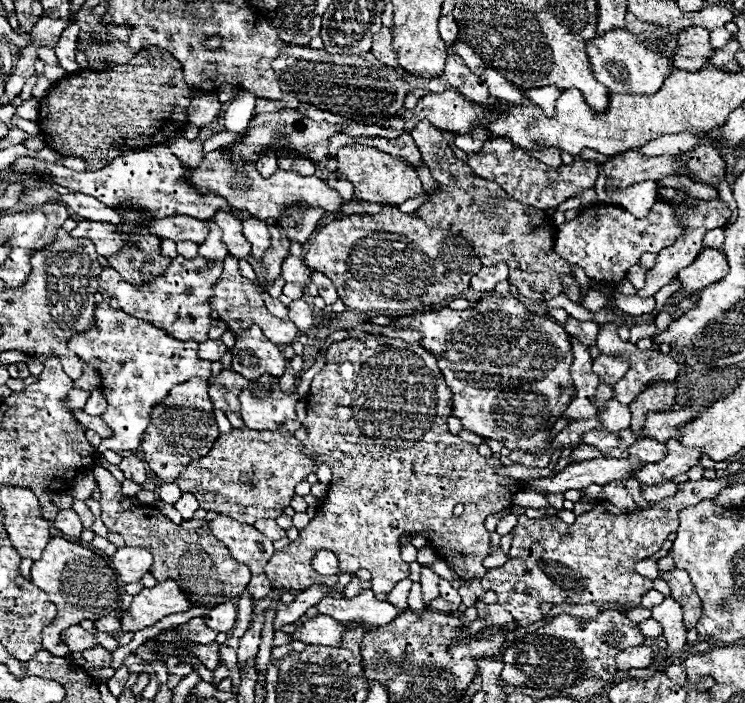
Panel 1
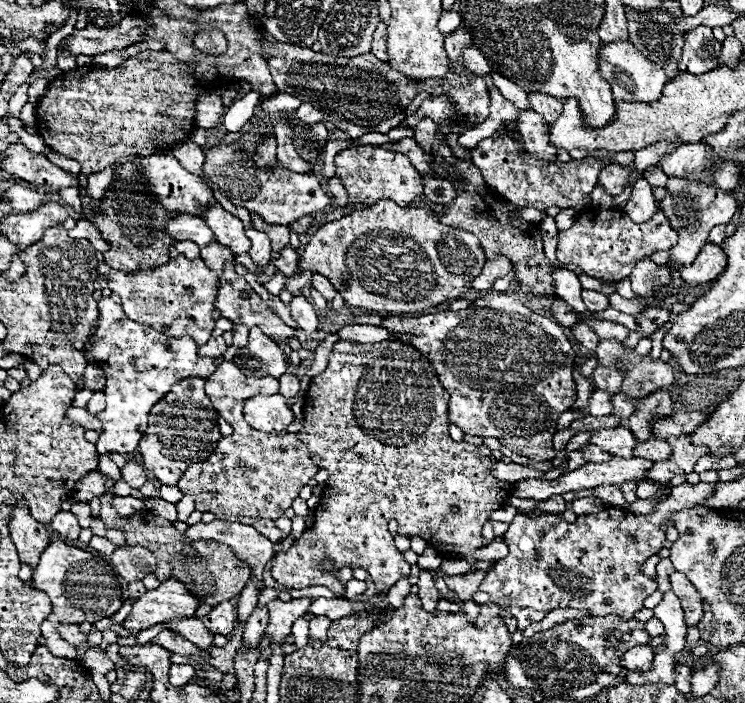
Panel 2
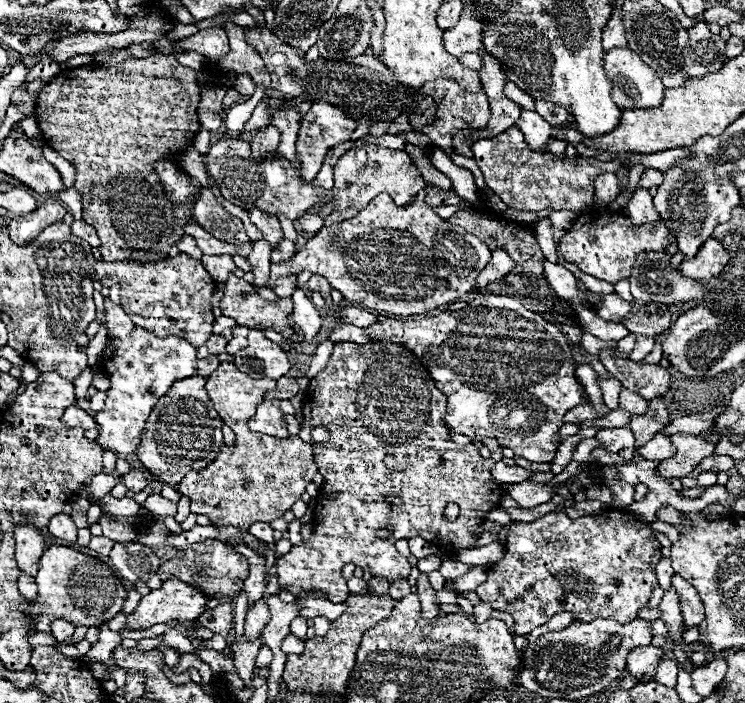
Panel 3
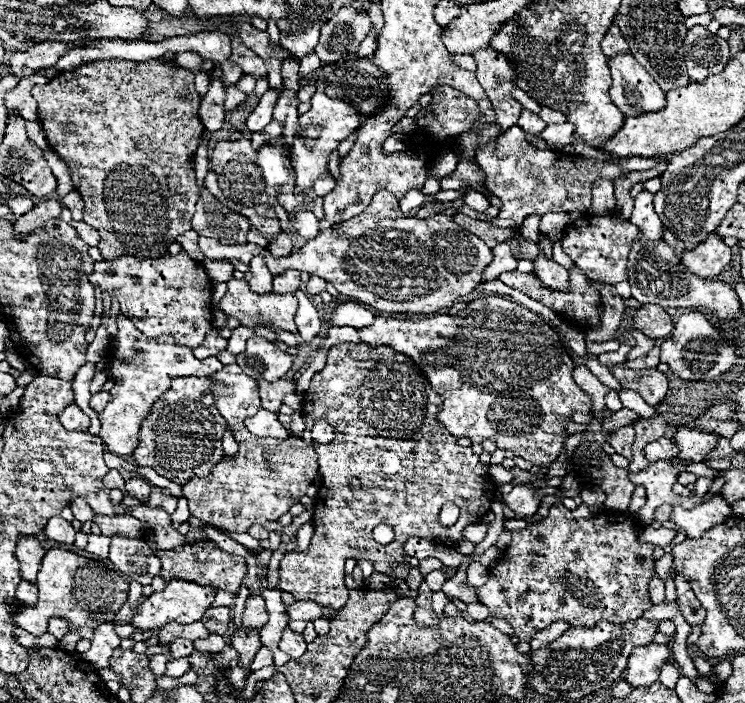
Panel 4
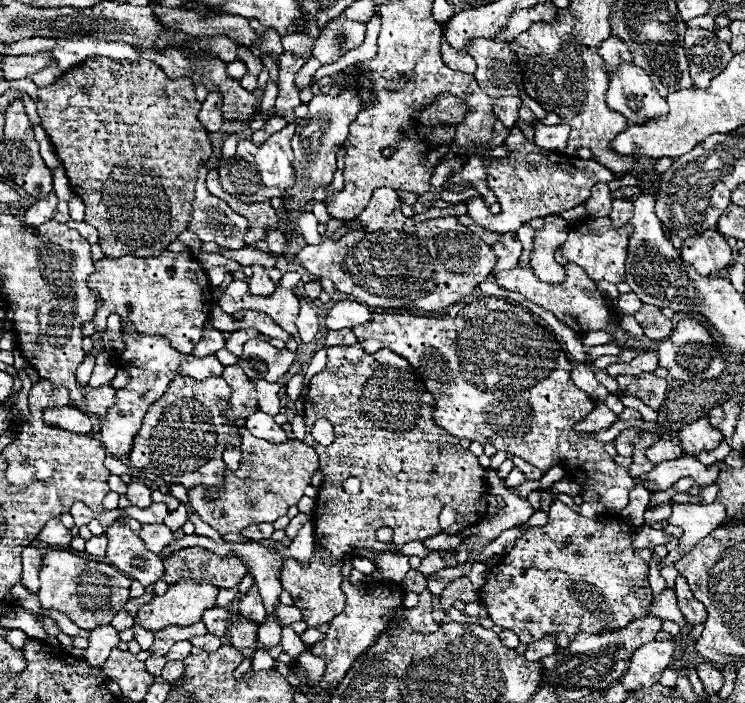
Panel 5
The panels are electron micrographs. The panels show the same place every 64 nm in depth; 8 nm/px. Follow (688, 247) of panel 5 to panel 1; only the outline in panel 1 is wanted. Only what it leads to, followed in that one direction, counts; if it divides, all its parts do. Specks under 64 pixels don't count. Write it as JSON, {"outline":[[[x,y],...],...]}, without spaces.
{"outline":[[[702,248],[698,258],[678,272],[680,284],[686,292],[698,294],[706,286],[718,282],[718,278],[724,278],[728,272],[726,256],[720,250],[714,248]]]}

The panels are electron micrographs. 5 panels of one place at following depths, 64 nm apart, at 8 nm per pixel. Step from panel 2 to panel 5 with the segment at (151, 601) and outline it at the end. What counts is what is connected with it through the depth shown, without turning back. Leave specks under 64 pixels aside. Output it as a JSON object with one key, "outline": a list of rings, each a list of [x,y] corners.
{"outline":[[[180,580],[170,586],[170,590],[164,596],[156,596],[152,602],[140,606],[136,624],[144,626],[150,632],[164,630],[166,626],[190,626],[200,622],[202,612],[208,608],[216,606],[216,596],[218,596],[218,586],[212,582],[194,582],[194,580]]]}

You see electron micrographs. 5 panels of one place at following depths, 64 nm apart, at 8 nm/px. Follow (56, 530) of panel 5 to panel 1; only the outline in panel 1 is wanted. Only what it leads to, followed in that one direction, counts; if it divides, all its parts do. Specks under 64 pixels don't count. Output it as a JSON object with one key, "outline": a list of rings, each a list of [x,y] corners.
{"outline":[[[72,508],[60,510],[60,512],[56,514],[56,518],[54,518],[54,528],[58,528],[60,532],[64,532],[64,534],[68,534],[68,536],[72,536],[72,538],[80,538],[80,532],[84,530],[78,514],[76,514]]]}

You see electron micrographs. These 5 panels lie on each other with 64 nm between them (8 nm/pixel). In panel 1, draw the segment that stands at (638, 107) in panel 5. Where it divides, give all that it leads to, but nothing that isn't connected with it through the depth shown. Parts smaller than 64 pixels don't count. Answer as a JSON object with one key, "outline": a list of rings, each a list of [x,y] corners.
{"outline":[[[612,30],[610,34],[604,36],[596,36],[594,40],[588,42],[588,58],[592,64],[592,72],[598,78],[598,82],[602,82],[612,94],[644,94],[644,96],[652,96],[656,94],[664,80],[670,74],[670,60],[662,54],[656,54],[652,50],[642,48],[642,44],[638,42],[638,38],[634,38],[632,34],[618,32]]]}

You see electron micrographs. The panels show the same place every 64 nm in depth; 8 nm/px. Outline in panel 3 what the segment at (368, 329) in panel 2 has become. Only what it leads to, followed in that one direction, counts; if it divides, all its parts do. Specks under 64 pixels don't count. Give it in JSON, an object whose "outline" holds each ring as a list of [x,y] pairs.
{"outline":[[[342,324],[342,326],[336,326],[328,338],[330,342],[354,342],[354,344],[368,344],[370,340],[366,338],[364,330],[362,328],[356,328],[352,324]]]}

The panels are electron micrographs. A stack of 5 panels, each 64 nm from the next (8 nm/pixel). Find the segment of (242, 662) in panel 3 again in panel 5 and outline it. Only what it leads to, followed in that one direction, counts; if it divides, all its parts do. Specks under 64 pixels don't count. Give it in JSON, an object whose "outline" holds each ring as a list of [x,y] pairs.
{"outline":[[[232,614],[230,620],[232,620],[232,624],[230,624],[232,646],[242,650],[244,658],[250,658],[258,650],[258,640],[256,640],[258,624],[250,618],[240,616],[240,614]]]}

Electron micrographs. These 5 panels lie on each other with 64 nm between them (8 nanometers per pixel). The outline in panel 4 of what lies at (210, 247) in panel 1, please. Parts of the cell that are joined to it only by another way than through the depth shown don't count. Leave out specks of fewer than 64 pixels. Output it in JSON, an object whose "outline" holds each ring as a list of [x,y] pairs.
{"outline":[[[204,258],[202,266],[206,268],[206,272],[214,284],[228,282],[232,278],[232,272],[234,272],[230,262],[218,262],[218,260],[210,260],[210,258]]]}

